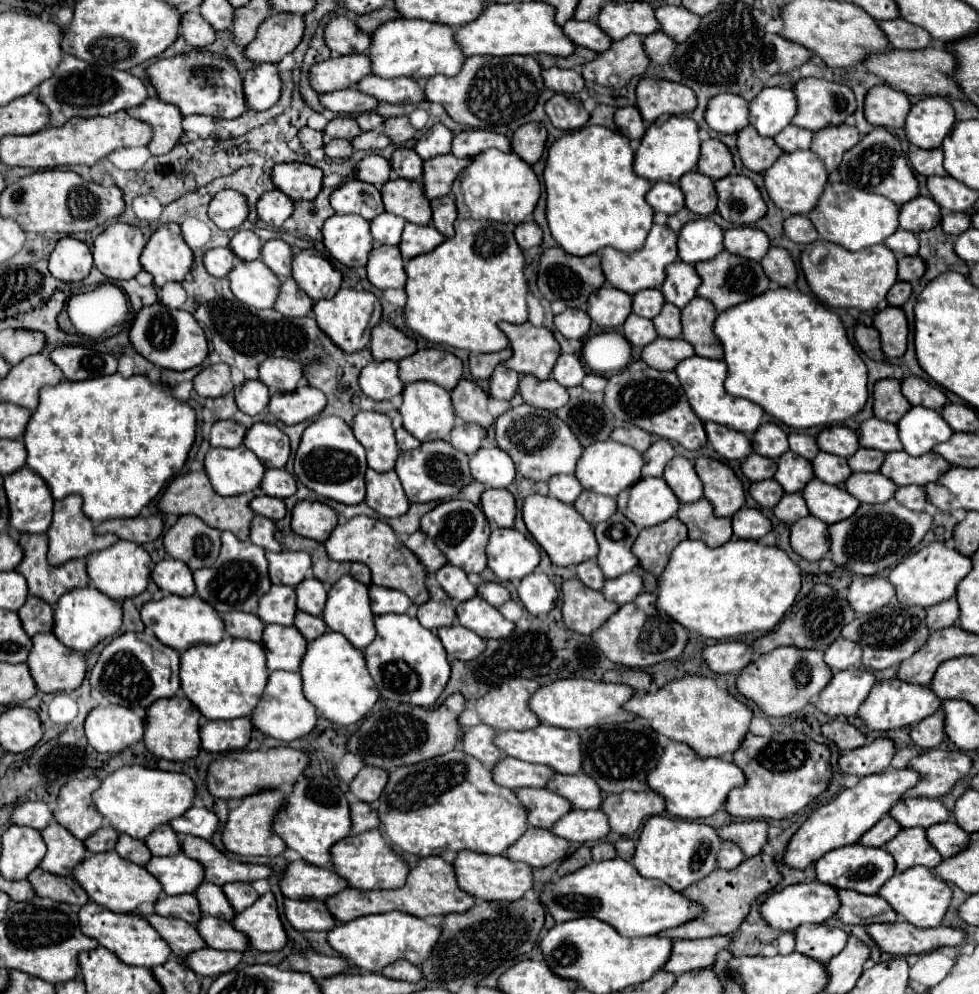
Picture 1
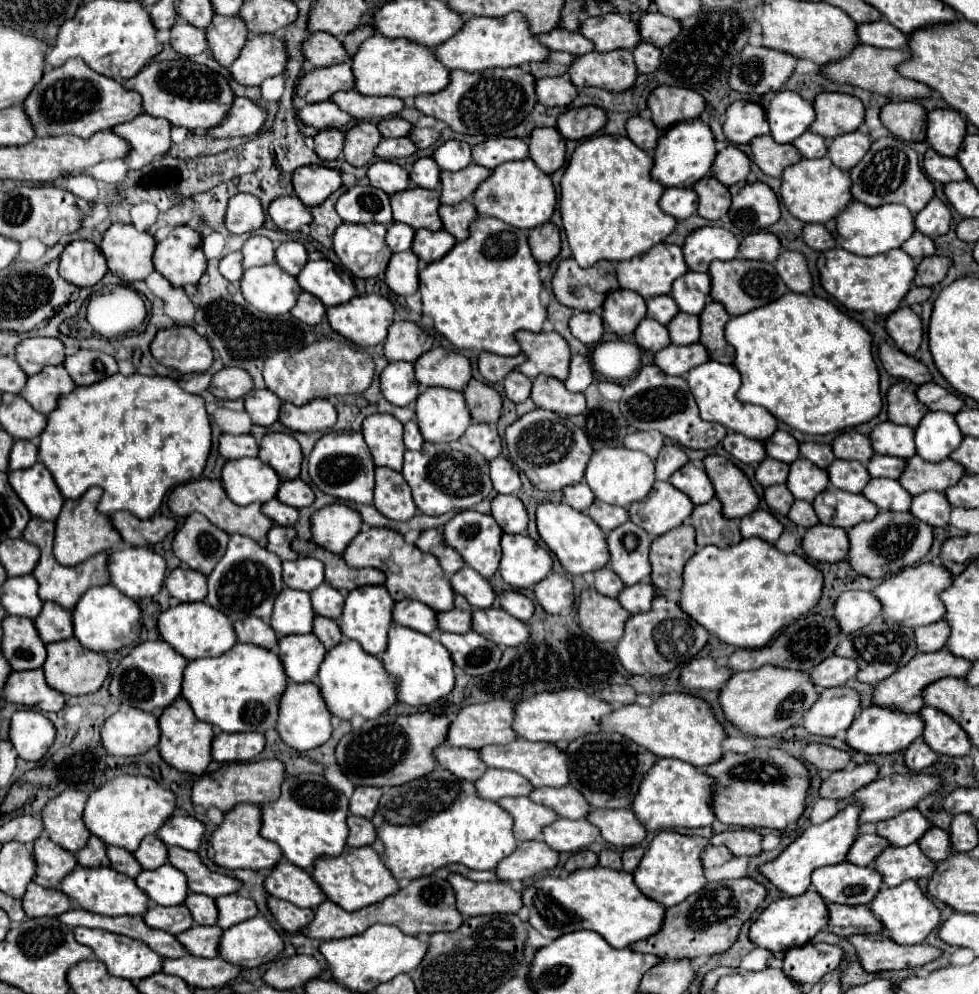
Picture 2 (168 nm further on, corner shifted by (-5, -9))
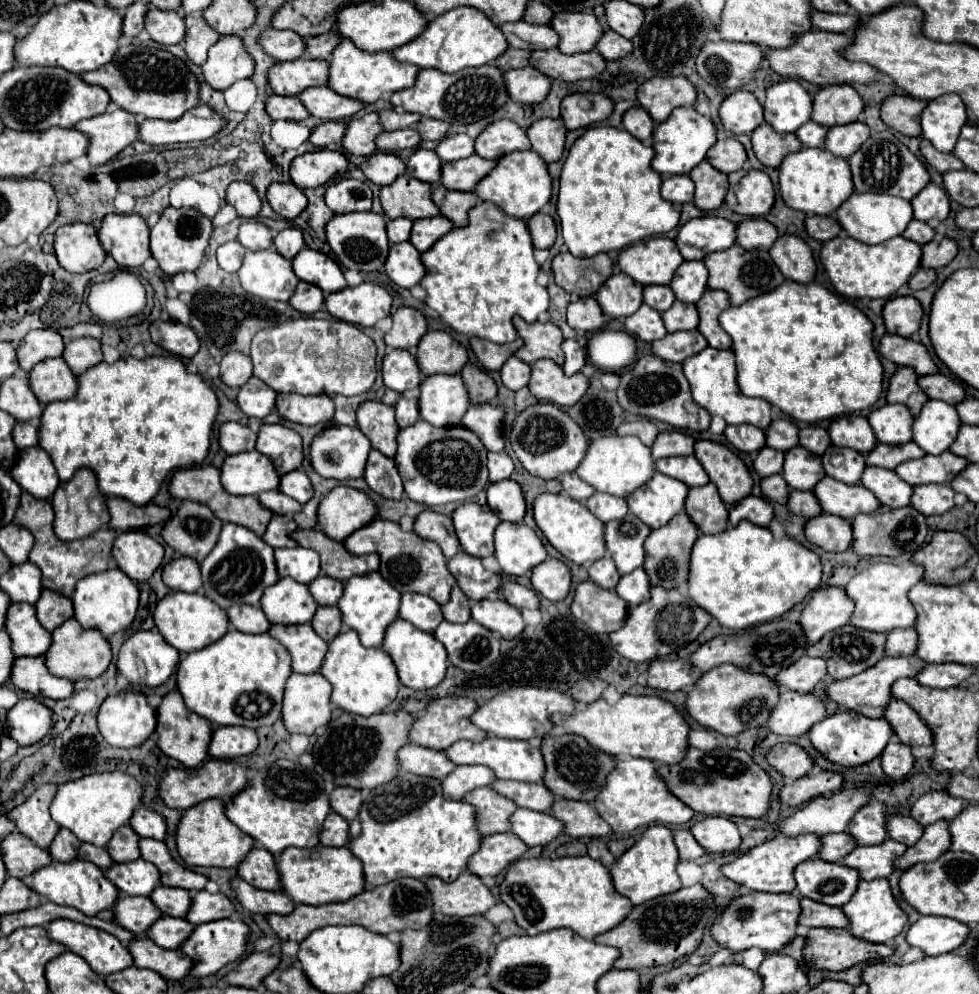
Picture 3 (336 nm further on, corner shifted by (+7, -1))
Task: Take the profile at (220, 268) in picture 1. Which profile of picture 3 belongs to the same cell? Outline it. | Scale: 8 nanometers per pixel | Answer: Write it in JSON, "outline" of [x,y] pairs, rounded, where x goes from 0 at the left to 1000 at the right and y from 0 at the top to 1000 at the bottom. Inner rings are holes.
{"outline":[[[230,243],[222,249],[222,264],[230,274],[242,274],[242,270],[246,270],[248,256],[250,256],[250,249],[246,249],[246,245]]]}

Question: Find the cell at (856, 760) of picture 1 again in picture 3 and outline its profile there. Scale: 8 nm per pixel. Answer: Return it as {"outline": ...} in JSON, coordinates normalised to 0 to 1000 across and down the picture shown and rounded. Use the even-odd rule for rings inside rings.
{"outline":[[[839,775],[839,777],[828,777],[808,789],[802,789],[796,797],[798,809],[804,811],[818,811],[835,801],[845,801],[855,797],[861,791],[861,779],[849,777],[849,775]]]}

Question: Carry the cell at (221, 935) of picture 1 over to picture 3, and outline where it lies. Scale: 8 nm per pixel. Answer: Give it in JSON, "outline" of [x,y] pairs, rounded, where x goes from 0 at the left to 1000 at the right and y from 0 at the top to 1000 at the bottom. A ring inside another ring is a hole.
{"outline":[[[166,922],[166,926],[158,928],[150,942],[164,954],[183,954],[195,940],[199,932],[189,926],[189,924],[177,924],[177,922]]]}

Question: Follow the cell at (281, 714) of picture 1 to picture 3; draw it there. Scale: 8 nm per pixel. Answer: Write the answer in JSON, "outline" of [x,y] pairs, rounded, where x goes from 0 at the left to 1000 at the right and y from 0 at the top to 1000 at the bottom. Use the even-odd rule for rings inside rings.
{"outline":[[[297,678],[291,688],[291,700],[289,700],[289,728],[295,738],[314,738],[318,740],[324,730],[330,730],[338,722],[338,706],[336,706],[336,686],[326,678]]]}

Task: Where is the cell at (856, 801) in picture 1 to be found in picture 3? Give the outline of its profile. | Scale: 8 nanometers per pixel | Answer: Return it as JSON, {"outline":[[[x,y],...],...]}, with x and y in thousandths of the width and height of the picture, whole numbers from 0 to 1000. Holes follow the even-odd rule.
{"outline":[[[794,839],[790,845],[779,847],[765,857],[753,861],[749,867],[741,869],[736,877],[749,885],[755,887],[767,895],[773,897],[810,897],[812,895],[812,885],[810,885],[810,875],[814,869],[835,863],[839,855],[839,841],[837,839],[818,839],[818,841],[804,841],[804,839]]]}

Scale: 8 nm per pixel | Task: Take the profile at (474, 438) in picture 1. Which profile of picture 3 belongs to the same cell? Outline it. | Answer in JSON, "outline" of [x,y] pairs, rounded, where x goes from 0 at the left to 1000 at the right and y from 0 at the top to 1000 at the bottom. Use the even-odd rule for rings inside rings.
{"outline":[[[487,406],[479,408],[477,416],[473,419],[473,429],[485,435],[497,453],[510,455],[516,449],[512,441],[512,421],[514,410],[504,406]]]}

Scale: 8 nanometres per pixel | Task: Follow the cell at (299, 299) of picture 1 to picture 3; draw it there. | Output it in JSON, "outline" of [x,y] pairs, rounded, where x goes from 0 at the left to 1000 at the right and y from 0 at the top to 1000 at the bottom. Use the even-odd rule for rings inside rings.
{"outline":[[[305,284],[295,306],[307,316],[322,316],[330,308],[330,294],[314,284]]]}

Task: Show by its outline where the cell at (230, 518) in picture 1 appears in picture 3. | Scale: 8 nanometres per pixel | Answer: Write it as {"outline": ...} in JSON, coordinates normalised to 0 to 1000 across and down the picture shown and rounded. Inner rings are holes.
{"outline":[[[199,469],[199,471],[181,473],[173,485],[173,497],[183,503],[197,503],[197,505],[209,507],[224,523],[250,529],[250,531],[258,533],[263,539],[271,537],[271,531],[279,519],[279,515],[275,515],[273,511],[269,511],[265,507],[263,499],[238,499],[238,497],[230,495],[230,491],[224,485],[224,471],[220,471],[220,469]]]}

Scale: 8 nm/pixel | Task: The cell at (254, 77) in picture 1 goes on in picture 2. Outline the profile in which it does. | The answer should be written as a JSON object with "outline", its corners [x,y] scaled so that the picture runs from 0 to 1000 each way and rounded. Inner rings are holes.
{"outline":[[[240,99],[230,121],[224,127],[209,131],[209,137],[216,139],[240,139],[240,137],[258,137],[271,123],[271,111],[256,103],[254,99]]]}

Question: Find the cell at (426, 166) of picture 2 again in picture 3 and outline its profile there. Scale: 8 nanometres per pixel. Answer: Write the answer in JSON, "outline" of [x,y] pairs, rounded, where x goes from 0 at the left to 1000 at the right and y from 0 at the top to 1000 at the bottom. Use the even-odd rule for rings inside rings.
{"outline":[[[428,149],[426,153],[420,155],[416,163],[416,175],[420,175],[426,181],[432,183],[446,183],[450,177],[450,161],[442,151]]]}

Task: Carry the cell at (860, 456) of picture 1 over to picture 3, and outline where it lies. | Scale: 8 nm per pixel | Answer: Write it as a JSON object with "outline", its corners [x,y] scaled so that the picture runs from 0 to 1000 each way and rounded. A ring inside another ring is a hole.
{"outline":[[[926,445],[926,447],[920,447],[920,449],[896,447],[884,459],[884,467],[886,469],[898,469],[898,471],[914,473],[920,465],[931,463],[931,461],[941,461],[941,459],[945,459],[945,455],[941,455],[941,451],[937,451],[937,447],[933,447],[933,445]]]}

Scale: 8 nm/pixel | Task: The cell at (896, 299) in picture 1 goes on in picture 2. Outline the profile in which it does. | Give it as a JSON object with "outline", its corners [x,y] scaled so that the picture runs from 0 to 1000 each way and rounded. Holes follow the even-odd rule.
{"outline":[[[931,290],[928,292],[928,296],[924,298],[924,304],[928,306],[928,308],[933,308],[933,306],[941,306],[941,304],[945,304],[949,298],[951,298],[951,290]]]}

